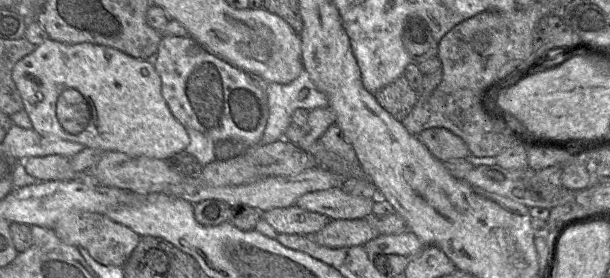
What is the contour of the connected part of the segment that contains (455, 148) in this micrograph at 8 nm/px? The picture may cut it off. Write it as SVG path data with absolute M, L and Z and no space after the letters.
M430 128L422 131L417 137L441 162L466 159L470 155L465 142L447 129Z

